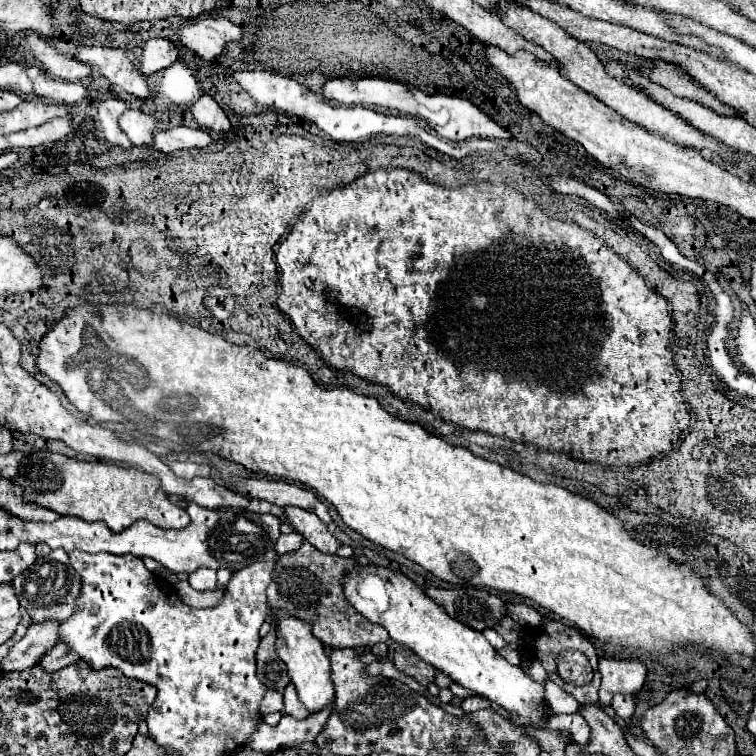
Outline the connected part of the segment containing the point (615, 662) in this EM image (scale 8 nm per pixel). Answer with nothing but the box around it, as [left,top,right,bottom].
[598,659,646,705]

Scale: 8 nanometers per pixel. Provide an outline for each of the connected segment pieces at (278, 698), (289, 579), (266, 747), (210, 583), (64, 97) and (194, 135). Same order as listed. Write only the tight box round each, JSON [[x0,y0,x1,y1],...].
[[260,689,284,715],[266,541,388,647],[248,702,334,753],[188,569,216,591],[28,67,86,105],[154,127,212,153]]

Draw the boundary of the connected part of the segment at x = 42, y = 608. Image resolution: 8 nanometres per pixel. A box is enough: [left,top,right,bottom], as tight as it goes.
[12,549,82,623]

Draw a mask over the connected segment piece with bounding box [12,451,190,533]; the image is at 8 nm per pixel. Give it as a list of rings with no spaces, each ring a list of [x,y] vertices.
[[[38,451],[28,455],[20,465],[20,475],[12,479],[26,489],[26,497],[58,515],[80,517],[84,521],[104,521],[112,531],[120,533],[138,519],[146,519],[162,529],[184,529],[190,521],[188,513],[176,507],[162,493],[160,479],[132,467],[118,467],[100,461],[78,461],[62,453]]]

